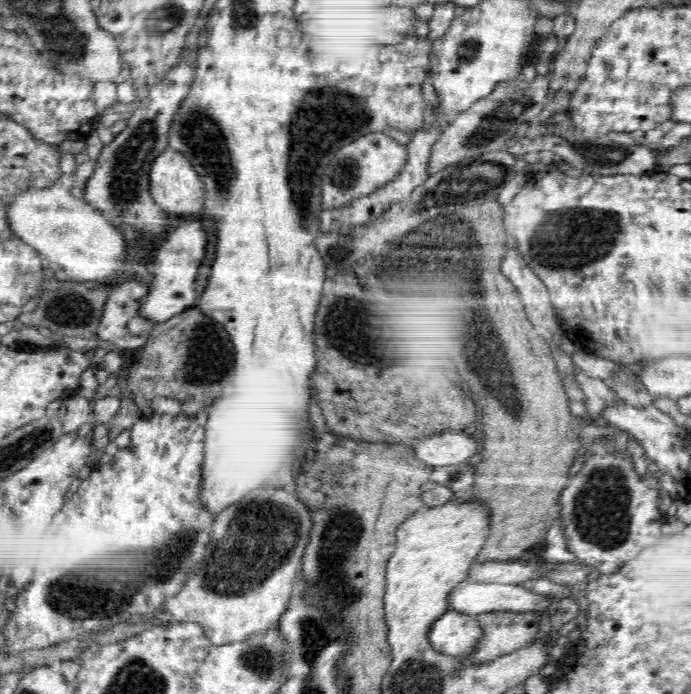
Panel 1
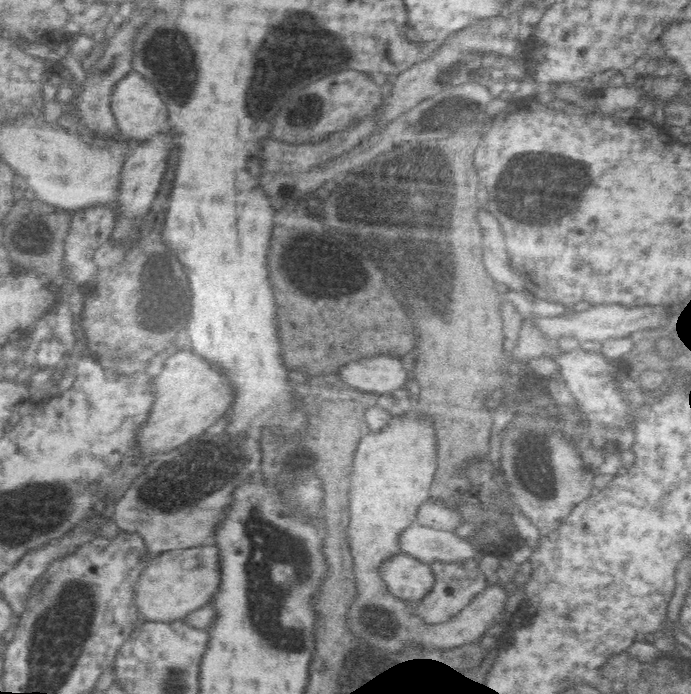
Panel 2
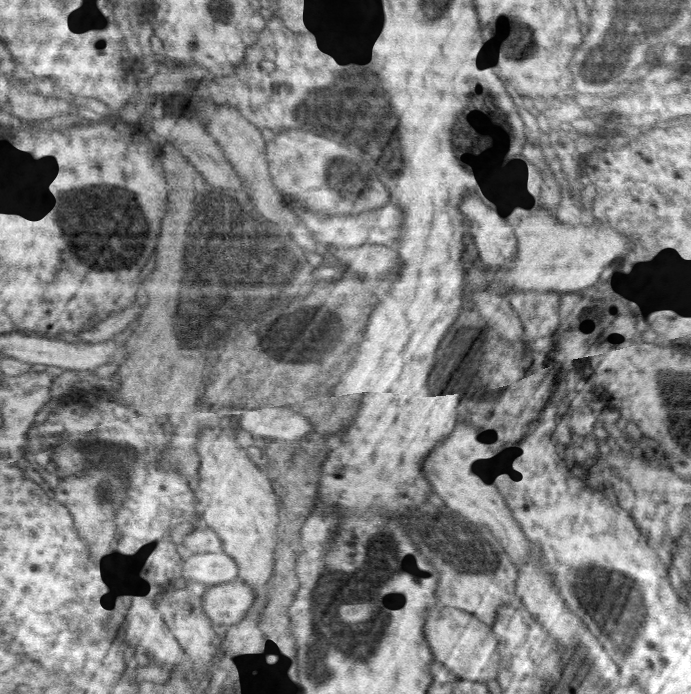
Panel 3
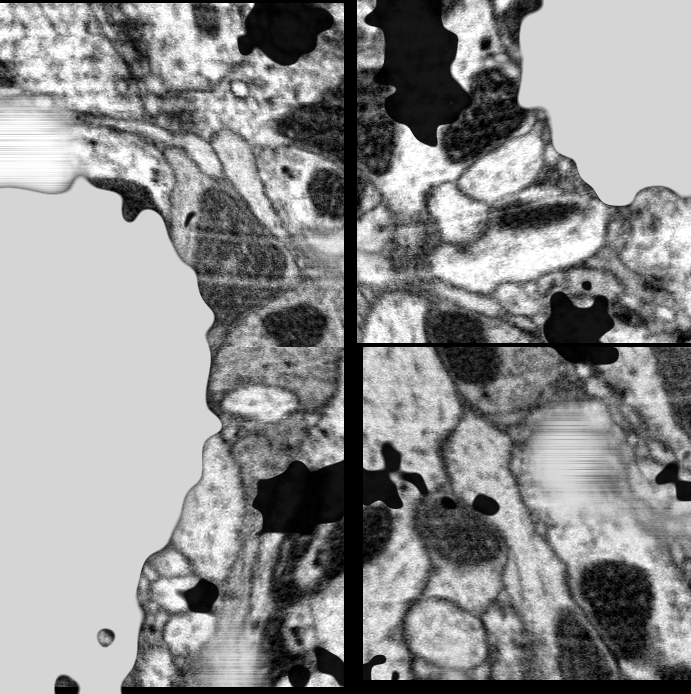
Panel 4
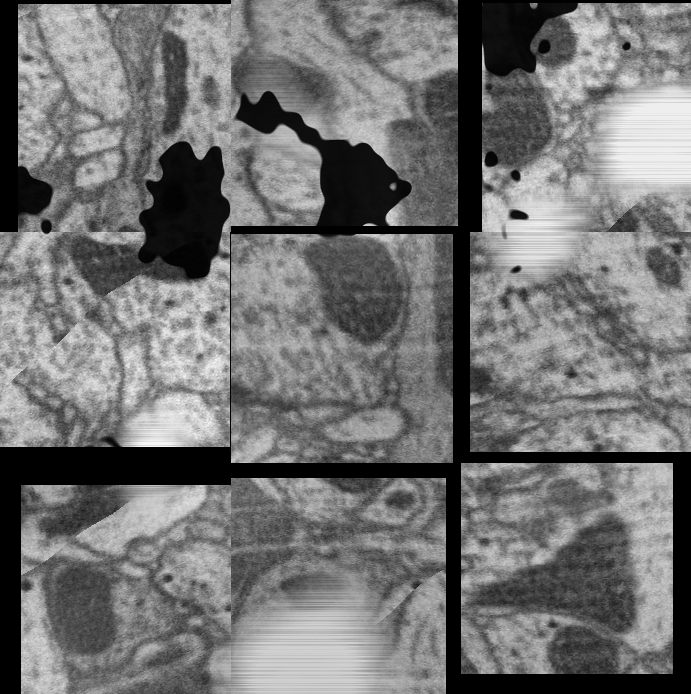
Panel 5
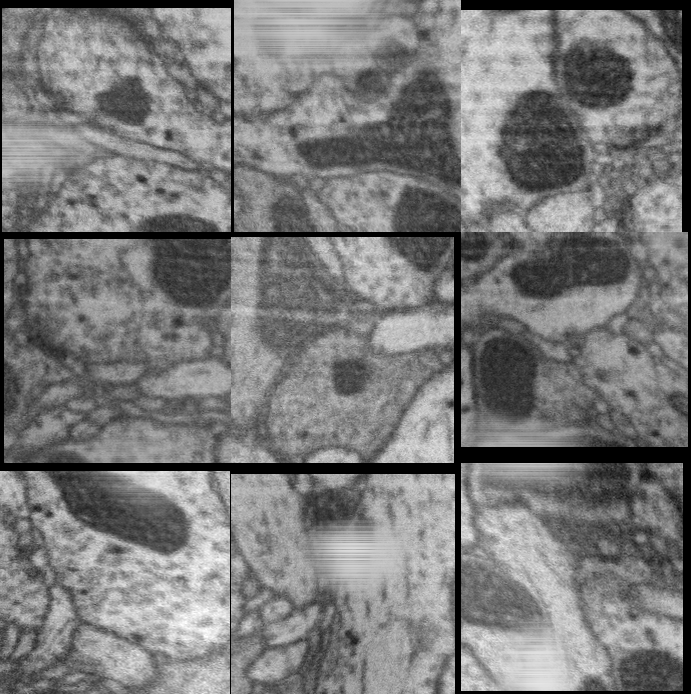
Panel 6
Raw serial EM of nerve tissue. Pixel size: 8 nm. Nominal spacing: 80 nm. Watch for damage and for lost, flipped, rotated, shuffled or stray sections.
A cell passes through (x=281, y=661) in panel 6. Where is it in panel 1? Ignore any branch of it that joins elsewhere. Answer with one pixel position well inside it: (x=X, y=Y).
(x=455, y=634)

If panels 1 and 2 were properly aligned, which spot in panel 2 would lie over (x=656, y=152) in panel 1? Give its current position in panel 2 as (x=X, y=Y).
(x=629, y=94)

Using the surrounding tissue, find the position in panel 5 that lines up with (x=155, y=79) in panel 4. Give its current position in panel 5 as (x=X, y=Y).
(x=639, y=345)

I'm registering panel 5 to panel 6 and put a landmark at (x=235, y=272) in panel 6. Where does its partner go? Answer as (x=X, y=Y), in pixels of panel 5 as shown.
(x=418, y=304)

